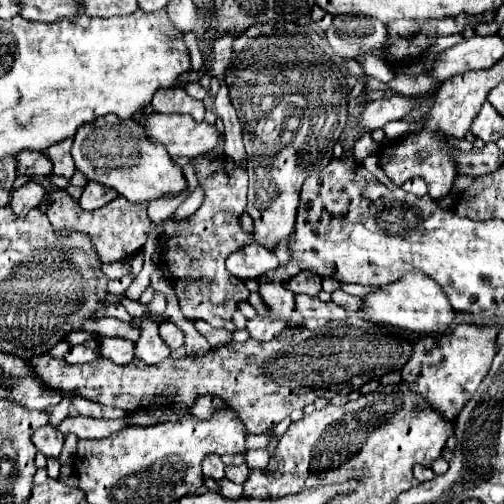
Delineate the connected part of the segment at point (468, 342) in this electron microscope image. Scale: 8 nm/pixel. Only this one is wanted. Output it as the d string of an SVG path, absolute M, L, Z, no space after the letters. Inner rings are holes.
M458 324L448 336L422 338L414 342L414 354L408 364L402 368L402 382L428 400L436 412L444 416L444 420L454 420L464 408L464 402L474 396L482 378L488 374L488 368L496 356L496 330L486 330L478 326Z

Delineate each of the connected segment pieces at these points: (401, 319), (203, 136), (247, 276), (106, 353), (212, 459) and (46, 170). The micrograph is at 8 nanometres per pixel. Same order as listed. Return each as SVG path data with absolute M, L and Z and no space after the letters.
M410 272L404 276L404 280L382 286L378 292L366 296L362 312L364 312L364 318L376 324L412 330L412 332L424 332L424 334L442 334L454 324L454 310L448 298L444 296L440 284L416 272Z
M148 114L142 120L146 136L152 142L164 144L168 154L176 158L196 158L218 148L220 132L214 124L196 122L182 114Z
M248 244L228 256L226 268L240 280L258 280L258 276L278 268L278 258L260 244Z
M104 338L102 340L102 356L110 358L116 364L128 364L134 354L134 342L126 338Z
M216 454L208 456L208 458L204 460L202 468L204 468L204 476L210 476L210 478L214 478L214 480L222 480L222 478L224 478L224 468L226 468L226 466L222 464L222 460L220 460Z
M20 152L16 160L18 160L18 174L48 176L52 172L52 160L44 152Z

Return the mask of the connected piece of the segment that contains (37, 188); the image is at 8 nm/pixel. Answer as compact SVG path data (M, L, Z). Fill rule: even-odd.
M30 180L28 184L24 184L22 188L18 188L18 190L12 194L10 208L12 208L12 212L14 212L16 216L26 216L32 208L36 208L36 206L40 204L40 200L42 200L44 194L46 194L46 190L44 190L38 182Z

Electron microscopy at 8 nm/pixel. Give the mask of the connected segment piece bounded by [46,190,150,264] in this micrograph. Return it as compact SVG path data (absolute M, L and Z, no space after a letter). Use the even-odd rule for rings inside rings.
M54 190L54 192L50 192L50 196L52 196L52 204L50 204L46 216L48 216L54 232L58 232L58 234L82 232L82 234L90 236L92 246L94 246L94 250L98 254L98 260L102 264L126 260L126 256L132 256L132 254L142 250L142 246L148 238L148 226L150 226L147 204L130 204L124 196L118 196L116 200L102 206L100 210L86 212L72 198L64 198L64 190Z

